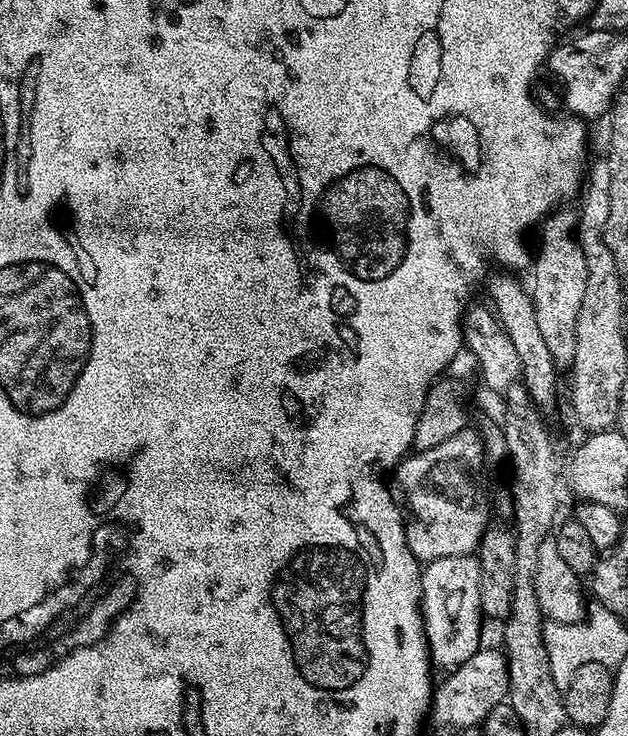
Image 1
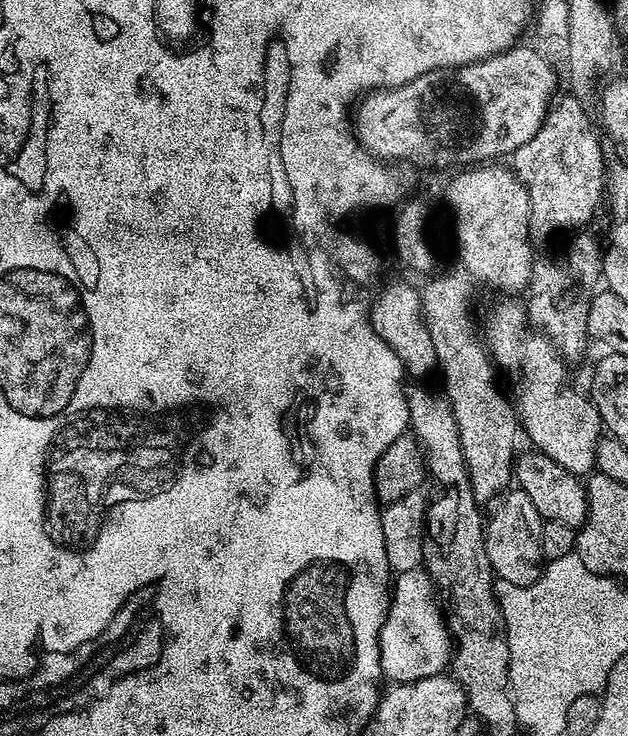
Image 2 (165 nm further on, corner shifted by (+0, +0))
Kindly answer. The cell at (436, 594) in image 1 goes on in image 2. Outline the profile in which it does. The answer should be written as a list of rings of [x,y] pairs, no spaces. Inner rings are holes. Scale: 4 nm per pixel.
[[[415,568],[409,572],[401,572],[395,577],[394,587],[390,592],[390,603],[388,606],[388,614],[384,618],[384,625],[380,631],[380,671],[385,677],[389,676],[389,681],[399,682],[401,684],[409,684],[412,680],[421,680],[422,678],[430,678],[431,676],[441,675],[449,667],[450,657],[452,654],[452,641],[448,635],[448,625],[444,619],[441,605],[438,603],[437,593],[434,591],[432,580],[427,571]]]

